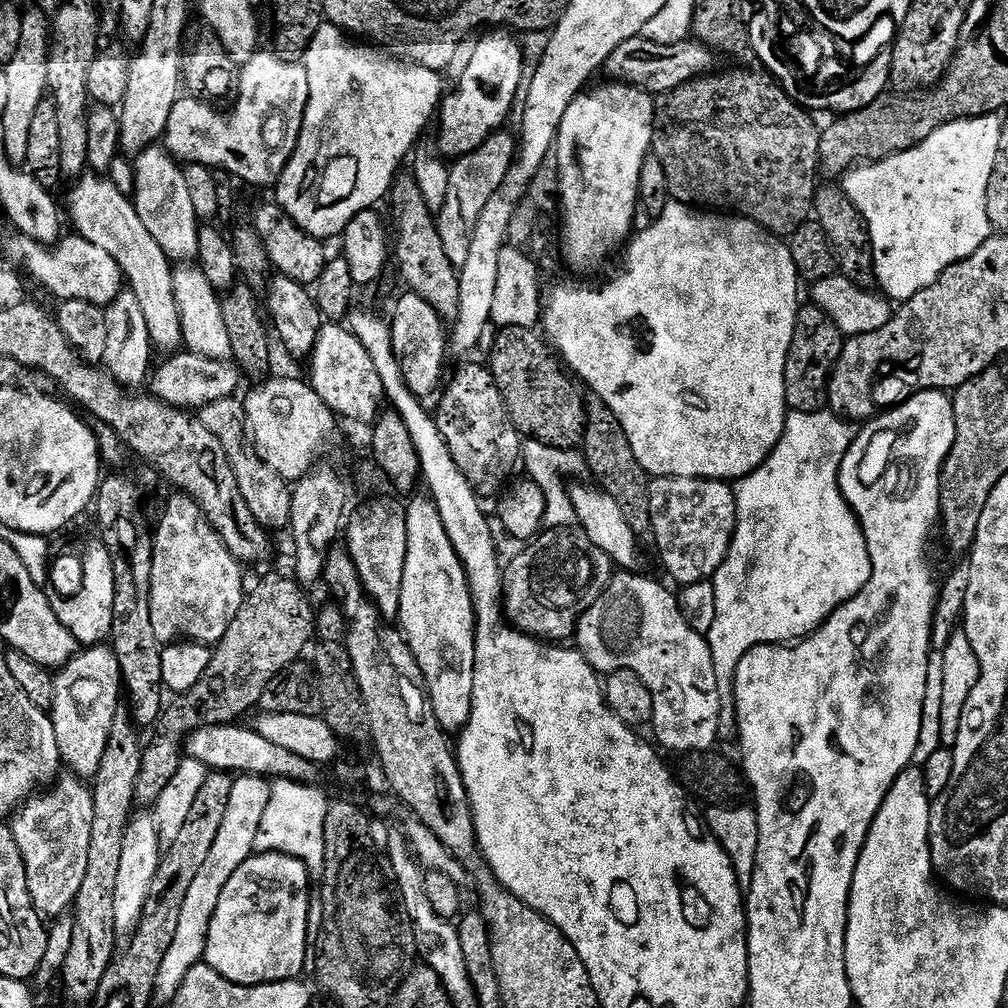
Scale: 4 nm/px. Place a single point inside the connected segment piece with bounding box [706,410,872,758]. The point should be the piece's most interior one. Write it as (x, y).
(799, 553)

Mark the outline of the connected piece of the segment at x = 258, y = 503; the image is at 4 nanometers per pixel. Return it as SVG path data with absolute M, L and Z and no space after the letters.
M229 398L210 402L206 407L199 409L198 418L202 426L206 426L206 430L210 430L210 434L214 434L214 438L218 438L218 442L226 450L226 458L234 470L234 478L238 478L238 490L242 490L242 498L246 498L246 506L250 506L250 514L254 514L261 528L265 530L287 529L292 519L292 488L289 481L281 478L274 470L270 470L268 465L246 443L241 432L244 424L243 399Z

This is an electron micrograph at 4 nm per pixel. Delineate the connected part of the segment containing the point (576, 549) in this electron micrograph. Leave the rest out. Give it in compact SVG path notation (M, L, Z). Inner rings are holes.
M579 527L541 531L503 569L502 603L507 623L545 642L568 642L576 635L582 614L602 598L614 575L611 558Z

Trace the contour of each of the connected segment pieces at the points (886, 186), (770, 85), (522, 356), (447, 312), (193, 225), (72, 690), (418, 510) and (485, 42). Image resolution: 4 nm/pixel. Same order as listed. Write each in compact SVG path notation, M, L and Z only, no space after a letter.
M989 114L952 120L905 152L894 152L868 162L873 164L853 167L849 171L853 172L842 181L850 202L858 206L868 224L874 280L889 301L903 302L914 298L914 294L926 290L950 266L970 258L970 254L974 254L974 250L981 248L994 234L988 213L988 187L990 178L996 173L1002 127L1000 118L999 115Z
M736 68L717 76L705 74L663 93L656 100L652 152L666 170L668 194L675 203L744 216L769 232L791 234L814 212L820 132L813 117L793 102L771 75L760 72Z
M501 328L496 334L492 357L486 364L492 369L492 377L516 431L521 437L550 447L575 449L583 445L588 413L586 396L560 356L539 335L536 337L533 329Z
M411 174L397 175L390 189L392 212L396 215L396 236L394 232L394 264L400 267L400 276L404 279L404 288L418 294L444 319L455 322L460 305L460 274L457 268L446 258L442 247L442 238L437 217L426 206L426 198L418 186L416 177Z
M163 146L147 148L135 157L134 164L136 164L134 203L138 210L138 218L142 218L142 226L146 226L150 234L154 234L154 242L162 246L169 260L195 261L200 255L198 238L202 224L194 210L194 202L190 202L190 189L186 187L184 168Z
M88 646L59 669L54 676L54 694L50 715L54 734L58 738L60 758L73 773L81 778L95 778L102 766L102 754L106 754L106 742L110 742L110 730L116 713L122 708L122 681L118 658L108 646Z
M413 495L407 501L406 507L406 570L402 570L402 598L400 599L400 614L398 617L399 627L404 634L404 641L410 646L414 658L424 675L424 686L428 689L428 701L432 704L434 714L438 718L441 728L445 733L456 734L460 729L468 725L468 719L472 713L472 695L474 694L474 666L476 665L476 611L472 605L472 591L468 585L468 576L464 572L464 564L458 558L450 538L446 534L446 526L442 526L442 518L438 514L438 506L432 500L431 495Z
M511 31L489 32L492 33L477 42L476 49L473 50L472 57L460 76L460 85L443 97L442 107L438 112L438 148L445 157L459 158L478 150L478 146L482 146L486 138L490 138L507 125L504 123L507 122L512 107L515 104L517 107L518 97L521 95L520 83L524 80L524 52Z

